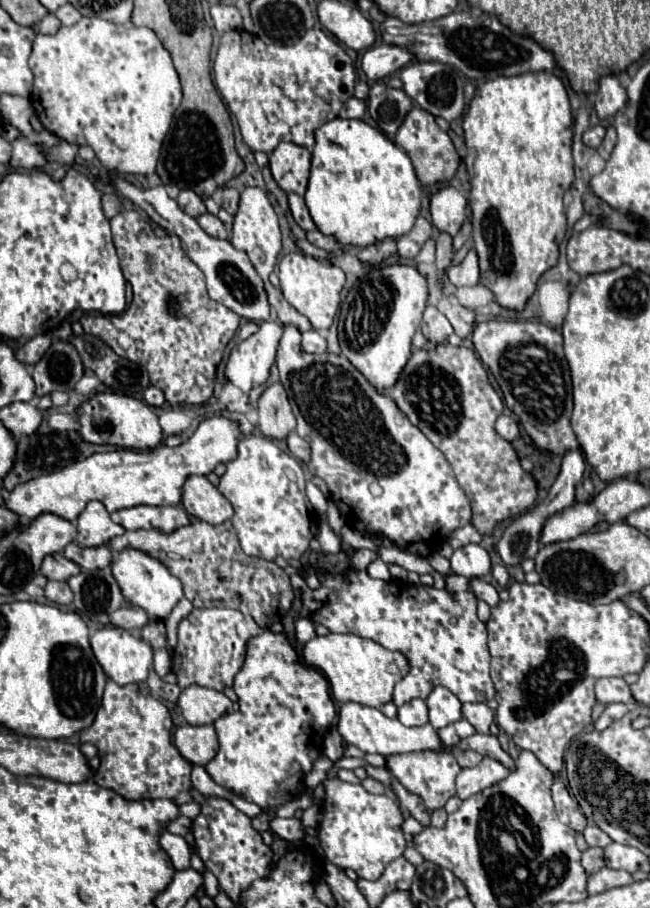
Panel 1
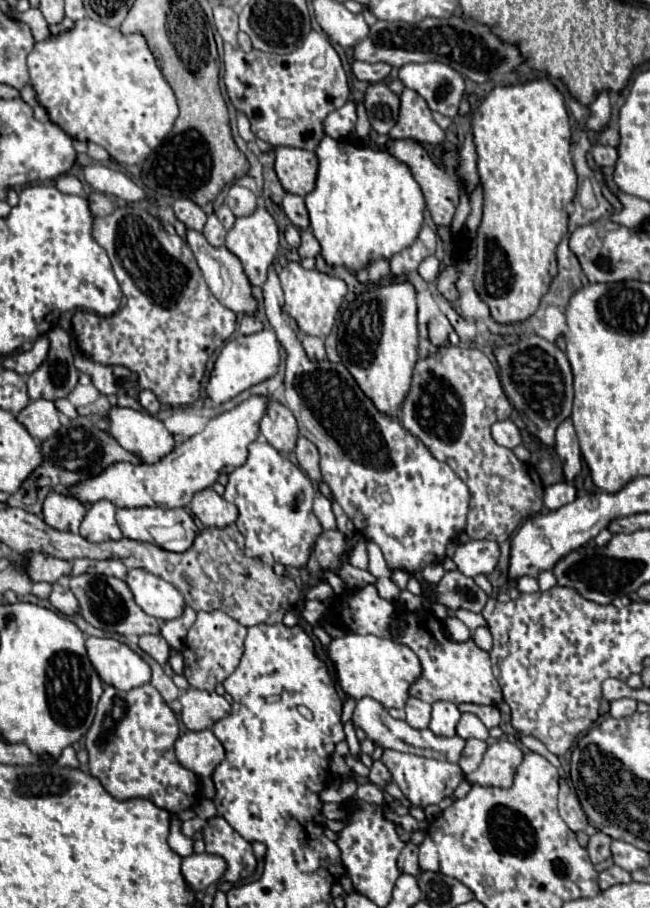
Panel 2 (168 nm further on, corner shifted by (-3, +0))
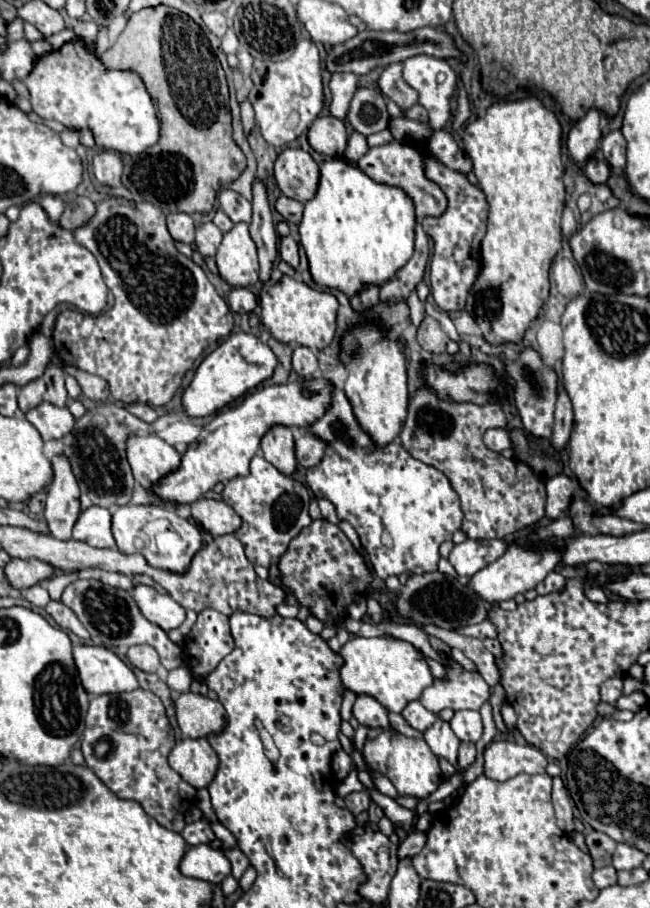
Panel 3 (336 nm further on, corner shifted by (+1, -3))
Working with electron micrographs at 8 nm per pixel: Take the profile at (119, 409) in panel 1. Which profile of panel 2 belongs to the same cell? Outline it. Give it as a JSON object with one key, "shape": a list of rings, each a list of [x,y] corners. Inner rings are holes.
{"shape":[[[112,407],[108,411],[108,435],[112,435],[126,451],[140,457],[140,461],[160,461],[170,449],[174,439],[164,423],[146,411],[130,407]]]}

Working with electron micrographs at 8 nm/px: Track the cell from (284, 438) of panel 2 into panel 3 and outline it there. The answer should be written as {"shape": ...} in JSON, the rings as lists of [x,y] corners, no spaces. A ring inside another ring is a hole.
{"shape":[[[274,426],[262,438],[262,456],[282,474],[292,476],[296,472],[296,456],[294,456],[294,438],[290,428]]]}

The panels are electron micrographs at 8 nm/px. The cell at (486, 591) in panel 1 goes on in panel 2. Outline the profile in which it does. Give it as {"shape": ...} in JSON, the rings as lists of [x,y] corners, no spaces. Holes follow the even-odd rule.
{"shape":[[[458,569],[446,571],[442,581],[436,585],[438,603],[446,605],[448,609],[468,609],[480,613],[486,605],[486,593],[474,583],[472,577],[462,575]]]}

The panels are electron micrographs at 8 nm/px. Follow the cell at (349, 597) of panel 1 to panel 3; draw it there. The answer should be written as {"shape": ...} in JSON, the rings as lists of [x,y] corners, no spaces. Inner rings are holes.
{"shape":[[[450,660],[448,680],[436,680],[420,696],[420,702],[430,712],[438,714],[444,708],[452,710],[480,710],[490,698],[490,686],[478,672],[464,670],[458,662]]]}

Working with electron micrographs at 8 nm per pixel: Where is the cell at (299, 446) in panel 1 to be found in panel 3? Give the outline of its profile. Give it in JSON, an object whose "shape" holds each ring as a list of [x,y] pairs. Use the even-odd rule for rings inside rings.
{"shape":[[[310,430],[302,432],[296,438],[296,460],[304,468],[316,466],[322,460],[324,450],[326,450],[326,442],[320,440],[318,436],[314,436]]]}

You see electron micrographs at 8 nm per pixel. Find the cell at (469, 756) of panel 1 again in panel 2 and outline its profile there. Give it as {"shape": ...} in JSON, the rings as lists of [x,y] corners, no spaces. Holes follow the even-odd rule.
{"shape":[[[468,739],[468,741],[466,741],[466,747],[464,747],[462,757],[460,757],[460,761],[458,761],[458,765],[460,765],[462,771],[464,771],[464,775],[470,773],[470,771],[474,771],[474,769],[480,765],[486,747],[488,747],[488,745],[486,745],[484,741],[478,741],[478,739]]]}

